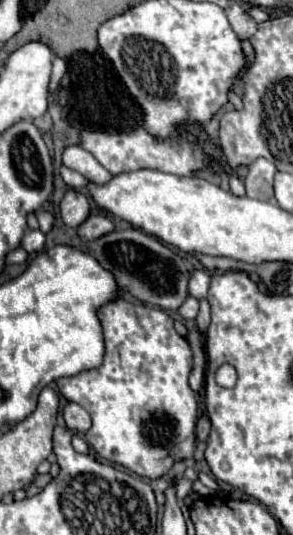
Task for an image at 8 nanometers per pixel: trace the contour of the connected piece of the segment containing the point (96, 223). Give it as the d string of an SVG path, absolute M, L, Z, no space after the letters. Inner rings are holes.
M90 215L90 217L76 229L76 233L78 233L78 237L92 241L92 239L98 239L98 237L110 233L112 229L114 229L114 225L112 225L112 221L110 221L108 217L104 217L104 215Z

